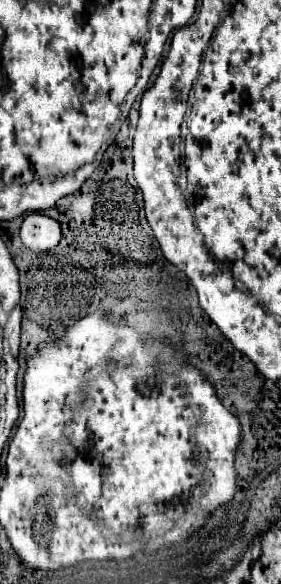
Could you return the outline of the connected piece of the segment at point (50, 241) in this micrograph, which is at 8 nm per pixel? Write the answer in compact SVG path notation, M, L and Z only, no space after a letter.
M29 214L21 224L19 236L21 242L33 252L51 250L61 240L61 226L57 220L43 214Z

